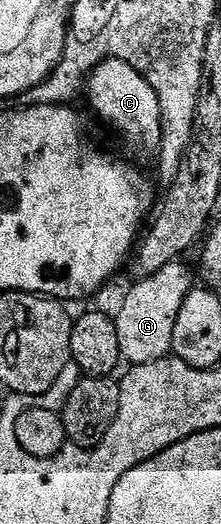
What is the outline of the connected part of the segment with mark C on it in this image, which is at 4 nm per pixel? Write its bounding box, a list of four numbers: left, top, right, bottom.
[85,59,163,148]

